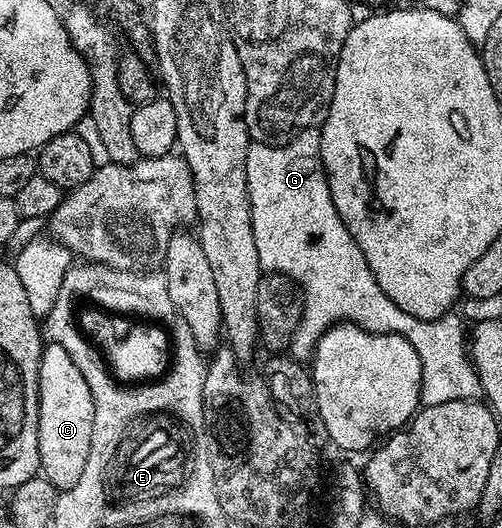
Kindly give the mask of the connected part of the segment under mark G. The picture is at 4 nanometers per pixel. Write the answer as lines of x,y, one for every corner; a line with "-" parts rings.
316,128
304,129
280,145
250,144
247,151
247,191
251,207
251,227
255,231
255,251
259,251
262,270
265,273
282,273
290,277
300,285
301,298
305,300
305,310
289,344
288,356
295,361
308,362
319,339
328,329
348,323
358,325
368,333
394,333
407,339
407,343
415,347
423,367
421,399
425,405
471,401
482,394
481,381
477,378
477,370
471,360
471,349
467,344
466,322
453,311
434,321
415,319
415,315
407,315
407,311
395,307
395,303
391,303
391,299
383,295
383,287
375,283
375,275
363,251
359,251
359,243
355,243
339,211
335,211
329,181
321,162
321,135

